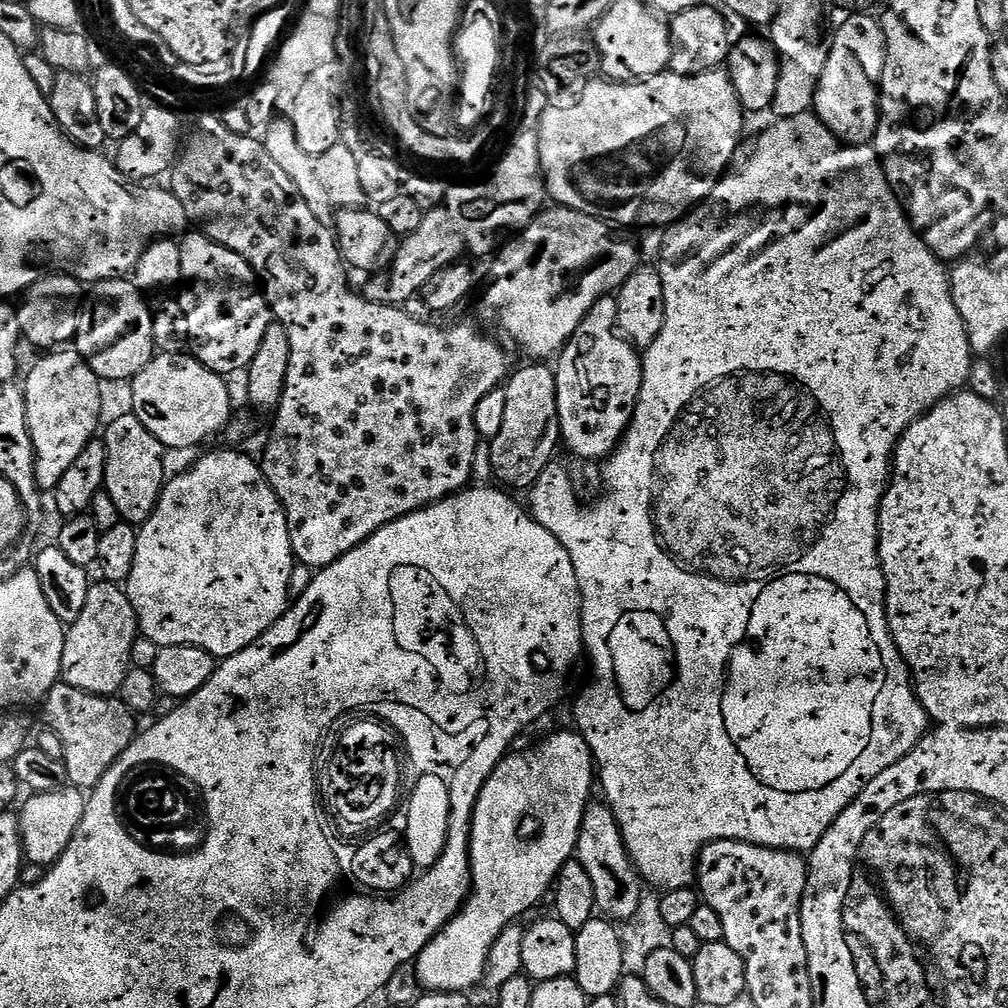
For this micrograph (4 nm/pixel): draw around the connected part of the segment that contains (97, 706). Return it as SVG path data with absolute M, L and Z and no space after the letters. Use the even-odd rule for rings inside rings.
M57 682L42 701L43 708L44 720L48 723L45 724L47 731L58 734L58 742L62 742L67 783L73 788L95 789L96 783L104 777L106 770L110 770L113 762L132 745L138 735L137 717L116 696L95 696L69 684Z

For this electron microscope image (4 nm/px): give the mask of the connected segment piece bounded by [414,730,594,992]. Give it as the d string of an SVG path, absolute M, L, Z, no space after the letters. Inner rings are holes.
M569 730L556 732L525 752L515 752L500 761L490 778L486 778L482 794L478 794L470 834L472 890L458 915L416 957L414 969L421 989L430 992L468 992L475 984L479 985L484 978L490 950L502 930L524 918L520 916L526 915L547 892L549 895L562 866L567 860L573 859L580 837L582 814L593 799L594 761L590 746L579 732Z

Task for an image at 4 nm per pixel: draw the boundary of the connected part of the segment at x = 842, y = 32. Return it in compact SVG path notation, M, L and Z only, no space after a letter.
M848 14L844 25L835 29L832 38L830 58L826 58L826 70L822 70L822 78L818 82L814 94L812 108L816 117L832 131L844 144L871 145L876 138L878 122L880 121L880 79L886 66L886 34L883 23L876 20L872 14Z

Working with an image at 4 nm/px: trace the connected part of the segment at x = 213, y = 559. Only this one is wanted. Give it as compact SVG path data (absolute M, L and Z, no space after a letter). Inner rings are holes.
M208 452L189 472L176 476L167 481L160 492L160 500L153 510L152 516L145 524L138 528L138 554L134 554L134 570L130 570L126 581L126 591L130 602L136 611L136 623L139 631L146 638L150 638L161 648L166 646L198 646L217 658L227 658L246 650L270 626L274 626L290 607L288 587L290 586L290 574L294 557L290 546L290 530L288 519L284 513L284 507L280 505L280 499L274 494L270 482L264 477L259 463L251 460L244 452Z

